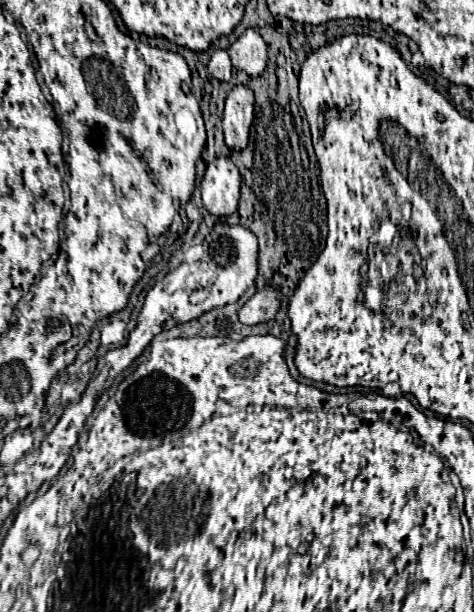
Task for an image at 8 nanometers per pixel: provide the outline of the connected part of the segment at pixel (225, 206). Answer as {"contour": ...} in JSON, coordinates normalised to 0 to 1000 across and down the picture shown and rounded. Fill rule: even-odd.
{"contour":[[[485,258],[439,268],[426,294],[426,333],[447,353],[485,353],[502,343],[511,288]]]}

